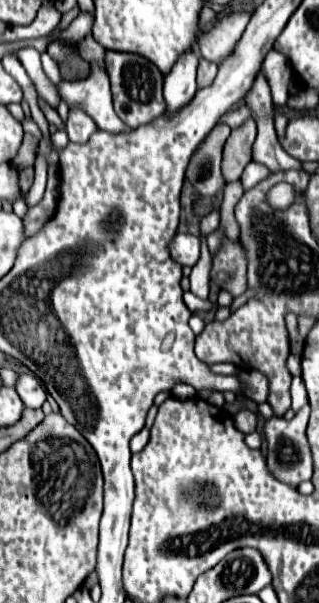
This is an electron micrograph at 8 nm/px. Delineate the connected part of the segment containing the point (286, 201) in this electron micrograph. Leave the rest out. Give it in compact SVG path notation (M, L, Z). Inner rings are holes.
M277 183L277 185L273 185L269 189L267 203L273 209L279 209L279 211L289 209L295 203L295 187L291 187L289 183Z

